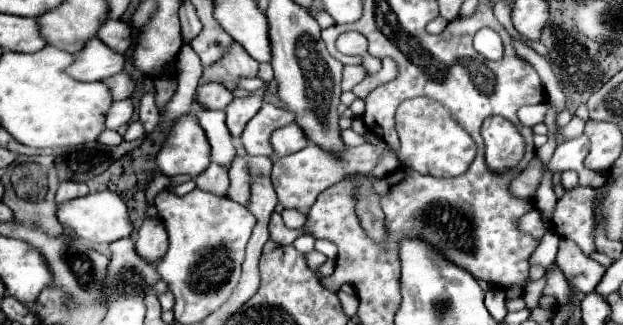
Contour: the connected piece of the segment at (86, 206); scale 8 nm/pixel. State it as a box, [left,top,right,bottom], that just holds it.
[56,192,132,244]

